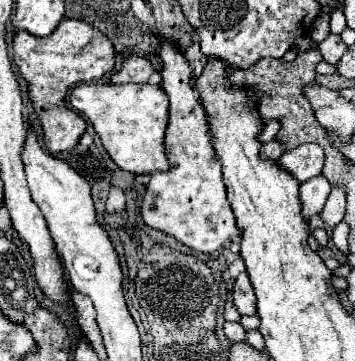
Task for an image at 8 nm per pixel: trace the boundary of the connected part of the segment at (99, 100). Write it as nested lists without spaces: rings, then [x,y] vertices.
[[[78,84],[70,92],[70,108],[92,122],[102,146],[118,168],[132,174],[166,170],[164,132],[168,126],[168,98],[160,86],[150,84]]]

